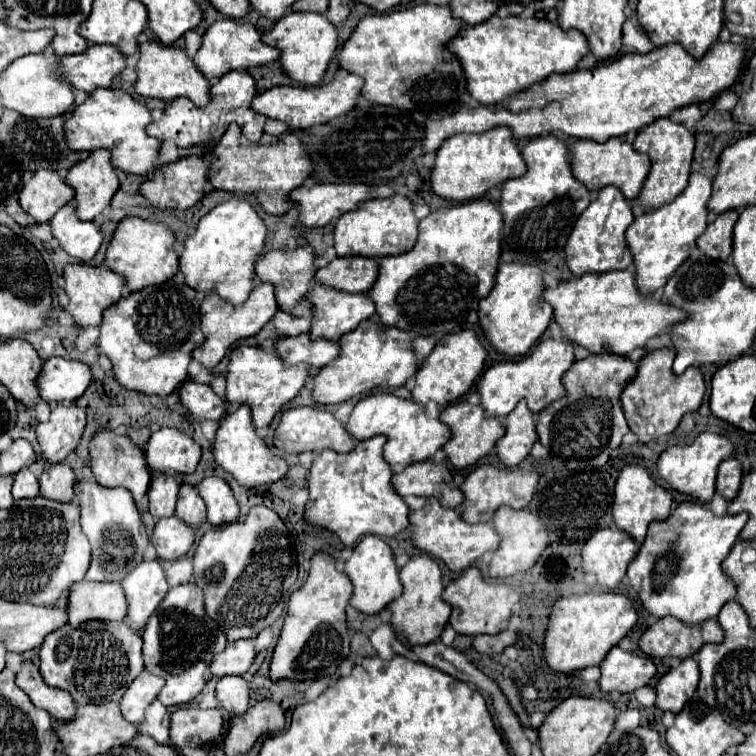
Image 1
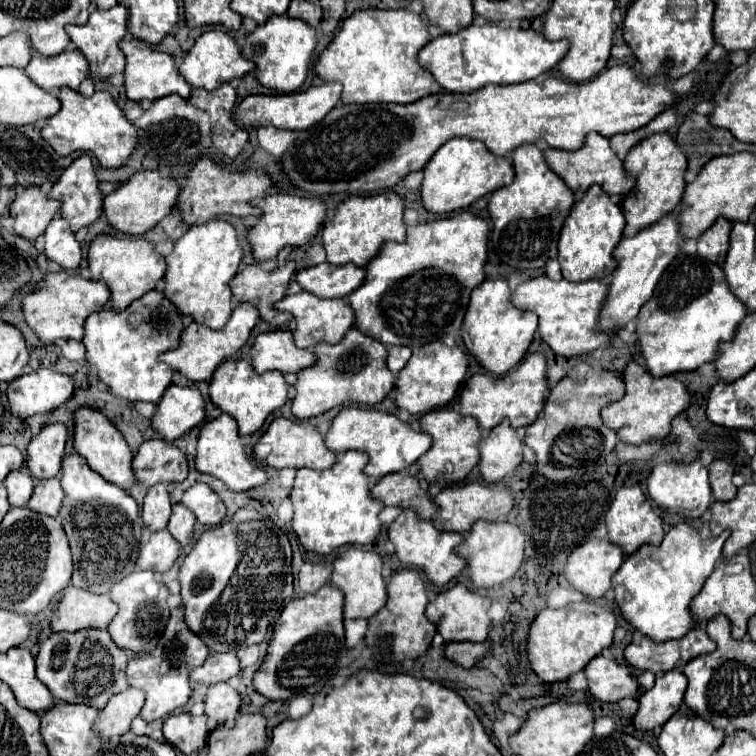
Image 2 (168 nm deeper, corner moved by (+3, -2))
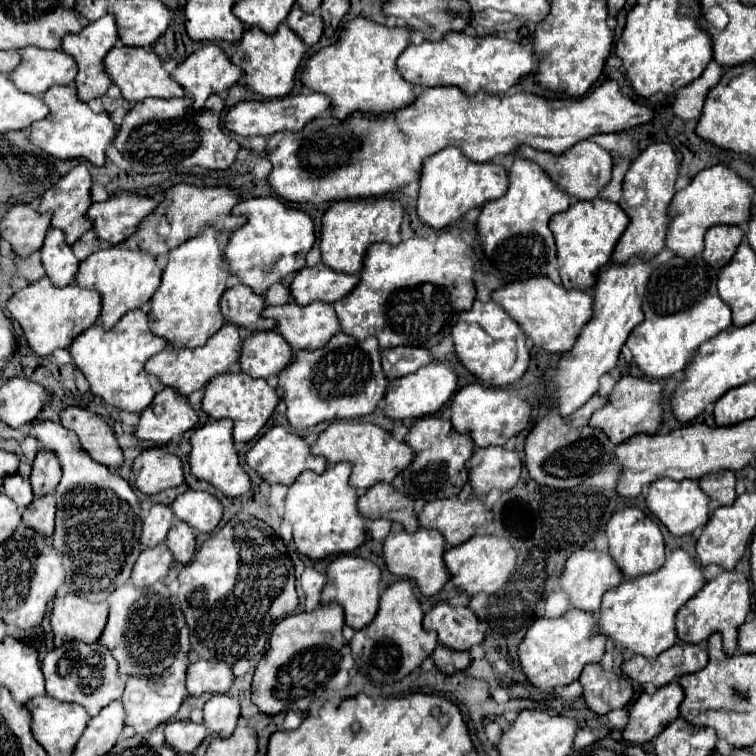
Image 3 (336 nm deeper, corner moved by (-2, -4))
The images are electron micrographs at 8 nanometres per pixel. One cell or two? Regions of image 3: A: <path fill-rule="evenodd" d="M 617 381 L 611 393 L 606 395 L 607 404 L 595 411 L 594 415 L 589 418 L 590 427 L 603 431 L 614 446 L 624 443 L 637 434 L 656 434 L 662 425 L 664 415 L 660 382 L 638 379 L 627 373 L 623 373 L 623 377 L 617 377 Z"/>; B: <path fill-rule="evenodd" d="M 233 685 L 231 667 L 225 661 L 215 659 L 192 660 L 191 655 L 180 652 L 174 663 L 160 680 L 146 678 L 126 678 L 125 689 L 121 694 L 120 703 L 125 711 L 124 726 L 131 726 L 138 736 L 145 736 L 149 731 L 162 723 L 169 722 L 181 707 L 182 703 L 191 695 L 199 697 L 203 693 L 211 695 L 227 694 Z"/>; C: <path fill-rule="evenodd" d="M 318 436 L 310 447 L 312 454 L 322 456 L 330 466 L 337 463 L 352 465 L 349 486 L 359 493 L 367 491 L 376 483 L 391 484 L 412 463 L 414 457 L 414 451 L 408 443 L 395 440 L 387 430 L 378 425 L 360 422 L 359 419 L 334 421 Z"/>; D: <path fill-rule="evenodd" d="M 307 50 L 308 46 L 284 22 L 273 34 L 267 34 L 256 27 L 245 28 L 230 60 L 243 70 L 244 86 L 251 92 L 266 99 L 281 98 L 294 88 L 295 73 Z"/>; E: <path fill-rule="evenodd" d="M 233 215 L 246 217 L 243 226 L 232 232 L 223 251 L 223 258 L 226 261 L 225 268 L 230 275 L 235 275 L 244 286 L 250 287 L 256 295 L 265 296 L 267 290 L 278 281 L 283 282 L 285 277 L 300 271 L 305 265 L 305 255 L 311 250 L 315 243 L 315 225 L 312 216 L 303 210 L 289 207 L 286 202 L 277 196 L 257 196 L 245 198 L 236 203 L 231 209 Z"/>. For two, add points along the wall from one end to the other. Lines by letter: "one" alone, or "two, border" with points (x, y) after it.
A: one
B: two, border (192, 660), (185, 671), (185, 689), (187, 694)
C: one
D: one
E: one

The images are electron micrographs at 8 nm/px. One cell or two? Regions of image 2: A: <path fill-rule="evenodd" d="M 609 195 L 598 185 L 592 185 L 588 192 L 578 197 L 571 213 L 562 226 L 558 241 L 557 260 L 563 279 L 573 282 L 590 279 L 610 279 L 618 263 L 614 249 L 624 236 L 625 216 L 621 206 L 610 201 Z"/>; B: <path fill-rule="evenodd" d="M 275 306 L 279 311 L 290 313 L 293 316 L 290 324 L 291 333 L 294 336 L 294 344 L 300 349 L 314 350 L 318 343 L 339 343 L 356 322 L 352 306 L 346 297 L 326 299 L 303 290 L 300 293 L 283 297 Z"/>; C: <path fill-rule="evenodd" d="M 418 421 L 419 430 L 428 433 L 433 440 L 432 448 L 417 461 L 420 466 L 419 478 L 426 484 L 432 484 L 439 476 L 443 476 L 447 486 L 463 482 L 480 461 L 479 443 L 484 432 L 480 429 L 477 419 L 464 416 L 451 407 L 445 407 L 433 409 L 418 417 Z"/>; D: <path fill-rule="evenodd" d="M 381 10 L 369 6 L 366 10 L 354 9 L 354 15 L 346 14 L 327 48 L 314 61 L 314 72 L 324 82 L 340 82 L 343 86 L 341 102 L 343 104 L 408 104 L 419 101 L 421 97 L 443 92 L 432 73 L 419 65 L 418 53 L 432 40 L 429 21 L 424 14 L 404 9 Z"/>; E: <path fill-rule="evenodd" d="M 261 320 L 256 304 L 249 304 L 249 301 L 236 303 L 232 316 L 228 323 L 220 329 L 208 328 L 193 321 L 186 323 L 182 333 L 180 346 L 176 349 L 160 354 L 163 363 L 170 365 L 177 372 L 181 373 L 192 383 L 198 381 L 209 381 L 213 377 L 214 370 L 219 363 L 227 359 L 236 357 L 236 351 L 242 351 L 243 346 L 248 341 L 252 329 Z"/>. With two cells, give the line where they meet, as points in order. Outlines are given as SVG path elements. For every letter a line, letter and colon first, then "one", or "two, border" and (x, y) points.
A: one
B: one
C: one
D: one
E: one

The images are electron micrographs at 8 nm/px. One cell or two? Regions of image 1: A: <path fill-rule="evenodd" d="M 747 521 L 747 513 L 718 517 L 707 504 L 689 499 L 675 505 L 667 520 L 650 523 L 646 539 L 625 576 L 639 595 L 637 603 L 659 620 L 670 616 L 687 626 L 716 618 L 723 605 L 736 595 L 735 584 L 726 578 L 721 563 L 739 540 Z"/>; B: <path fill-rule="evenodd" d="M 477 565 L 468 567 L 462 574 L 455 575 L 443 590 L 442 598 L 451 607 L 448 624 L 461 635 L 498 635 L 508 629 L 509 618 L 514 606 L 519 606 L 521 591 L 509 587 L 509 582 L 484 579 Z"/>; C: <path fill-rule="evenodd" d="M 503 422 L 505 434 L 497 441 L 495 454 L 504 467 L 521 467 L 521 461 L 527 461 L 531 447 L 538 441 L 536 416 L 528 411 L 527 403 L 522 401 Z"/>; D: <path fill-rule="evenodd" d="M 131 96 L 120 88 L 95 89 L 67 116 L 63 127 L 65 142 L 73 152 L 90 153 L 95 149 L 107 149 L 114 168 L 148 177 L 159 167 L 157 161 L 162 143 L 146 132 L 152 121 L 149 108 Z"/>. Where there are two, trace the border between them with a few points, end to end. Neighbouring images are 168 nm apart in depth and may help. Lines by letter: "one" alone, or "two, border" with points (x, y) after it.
A: one
B: one
C: one
D: one

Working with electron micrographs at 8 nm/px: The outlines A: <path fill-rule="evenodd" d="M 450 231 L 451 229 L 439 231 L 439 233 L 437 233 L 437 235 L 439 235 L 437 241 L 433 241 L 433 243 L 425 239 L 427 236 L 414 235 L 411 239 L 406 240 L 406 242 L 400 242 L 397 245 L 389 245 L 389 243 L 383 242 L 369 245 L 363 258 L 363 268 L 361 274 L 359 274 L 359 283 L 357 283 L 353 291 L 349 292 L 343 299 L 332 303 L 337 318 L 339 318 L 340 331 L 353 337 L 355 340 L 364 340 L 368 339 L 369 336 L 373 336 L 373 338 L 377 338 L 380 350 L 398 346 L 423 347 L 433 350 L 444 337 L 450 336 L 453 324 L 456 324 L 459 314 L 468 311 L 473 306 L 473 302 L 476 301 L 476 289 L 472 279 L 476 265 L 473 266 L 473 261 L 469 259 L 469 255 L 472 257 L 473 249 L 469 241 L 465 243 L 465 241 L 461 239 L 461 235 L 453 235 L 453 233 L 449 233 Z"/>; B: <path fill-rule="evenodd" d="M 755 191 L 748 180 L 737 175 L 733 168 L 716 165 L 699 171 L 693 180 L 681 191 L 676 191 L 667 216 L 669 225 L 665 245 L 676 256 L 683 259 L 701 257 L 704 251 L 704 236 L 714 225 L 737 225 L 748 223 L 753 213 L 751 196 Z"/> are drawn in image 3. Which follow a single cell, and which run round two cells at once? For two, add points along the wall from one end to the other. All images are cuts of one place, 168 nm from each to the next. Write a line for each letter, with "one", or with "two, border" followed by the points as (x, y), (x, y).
A: one
B: one

